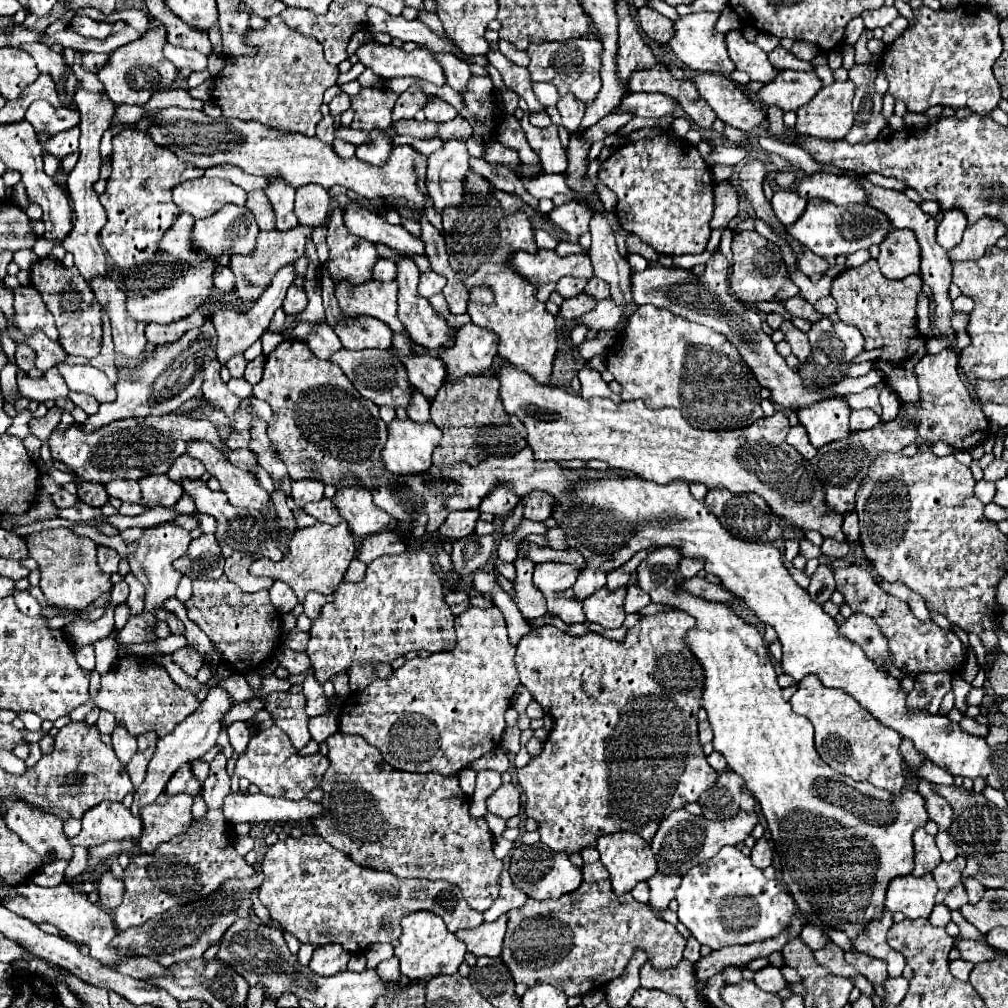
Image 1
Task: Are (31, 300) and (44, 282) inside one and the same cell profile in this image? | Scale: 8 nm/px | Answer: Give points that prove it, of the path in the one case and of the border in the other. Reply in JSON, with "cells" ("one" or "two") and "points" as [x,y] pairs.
{"cells":"two","points":[[30,284],[32,288],[37,289],[47,309],[53,314],[58,332],[60,333],[58,340]]}

